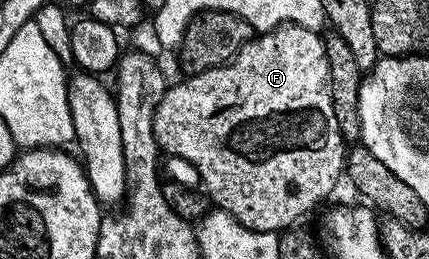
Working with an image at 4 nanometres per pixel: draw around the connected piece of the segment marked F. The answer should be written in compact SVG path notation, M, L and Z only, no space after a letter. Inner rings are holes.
M280 24L272 32L256 35L243 49L231 59L230 64L218 64L216 68L205 70L196 76L183 78L180 84L172 83L161 98L157 110L153 114L153 134L160 149L187 164L192 164L199 171L198 183L202 191L209 197L216 209L227 211L246 227L254 231L282 233L284 230L298 225L299 220L314 204L319 204L335 188L339 176L345 172L345 141L338 129L336 115L333 114L330 86L327 81L326 46L324 37L319 32L303 28L299 24Z

